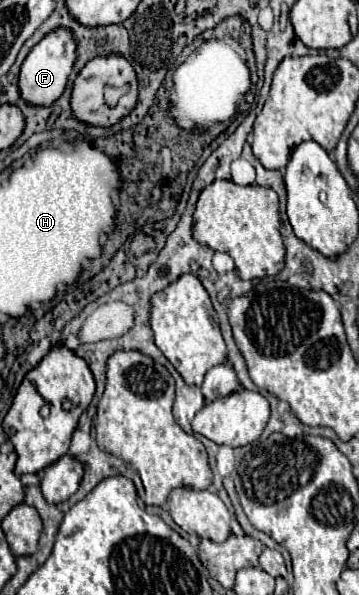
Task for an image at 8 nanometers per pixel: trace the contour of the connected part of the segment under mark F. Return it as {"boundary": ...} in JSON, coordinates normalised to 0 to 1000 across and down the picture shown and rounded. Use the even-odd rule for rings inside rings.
{"boundary":[[[159,45],[142,55],[131,55],[75,92],[58,123],[53,123],[53,150],[70,170],[86,176],[142,176],[170,163],[170,156],[187,146],[192,126],[203,119],[203,106],[214,99],[214,69],[198,49]]]}

